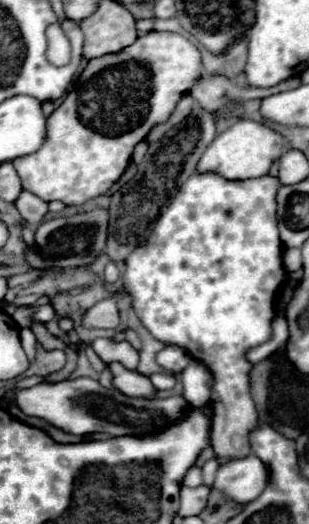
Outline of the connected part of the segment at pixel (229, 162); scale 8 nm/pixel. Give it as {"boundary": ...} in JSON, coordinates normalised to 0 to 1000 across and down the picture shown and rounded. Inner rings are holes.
{"boundary":[[[770,227],[744,246],[712,254],[641,307],[641,330],[699,330],[731,342],[828,342],[867,334],[887,303],[919,292],[919,265],[861,239]]]}

